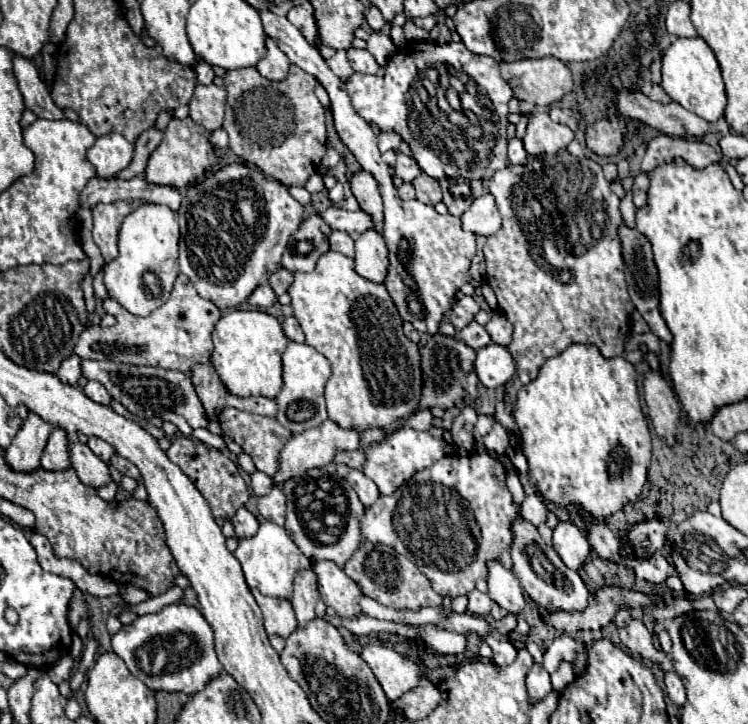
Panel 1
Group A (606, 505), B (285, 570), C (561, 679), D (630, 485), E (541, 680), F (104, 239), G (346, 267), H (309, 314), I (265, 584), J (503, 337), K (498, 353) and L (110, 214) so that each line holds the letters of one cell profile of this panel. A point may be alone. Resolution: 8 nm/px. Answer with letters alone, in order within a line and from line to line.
A D
B I
C
E
F L
G H
J
K

